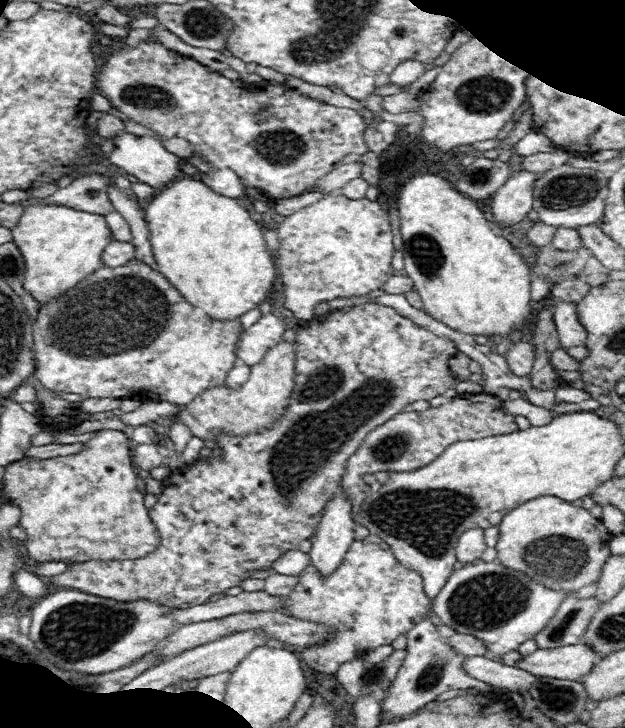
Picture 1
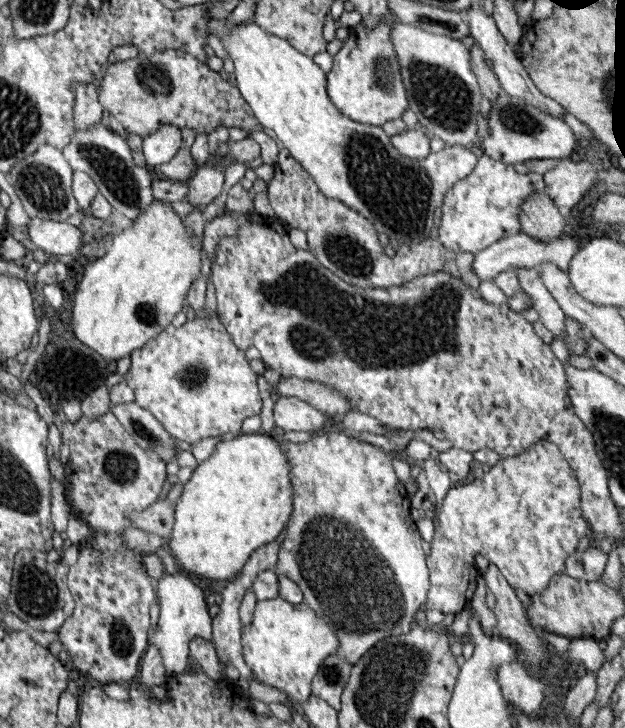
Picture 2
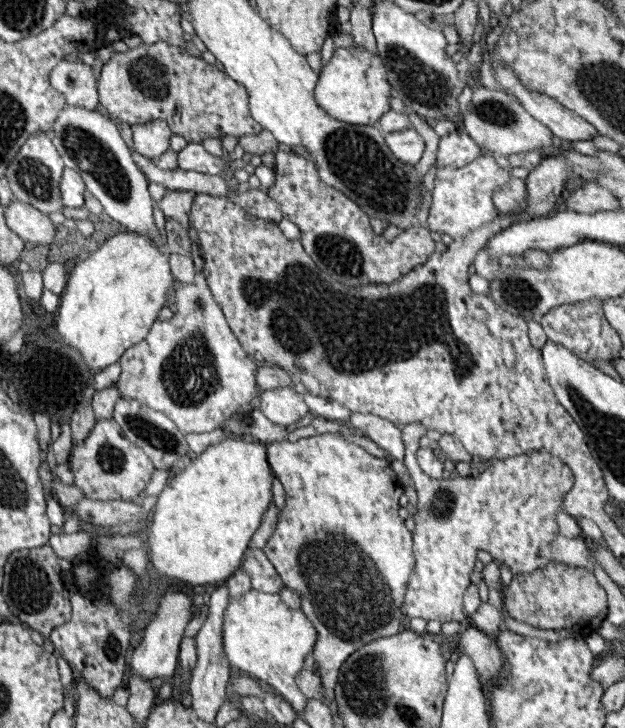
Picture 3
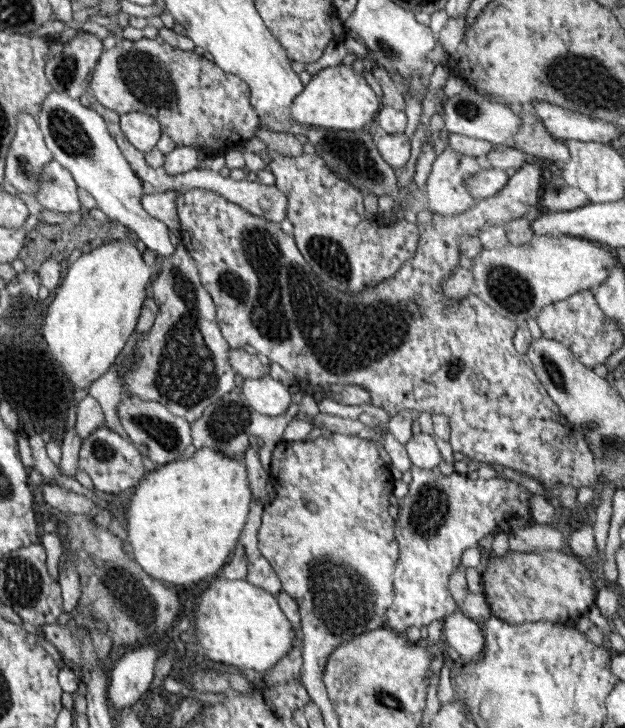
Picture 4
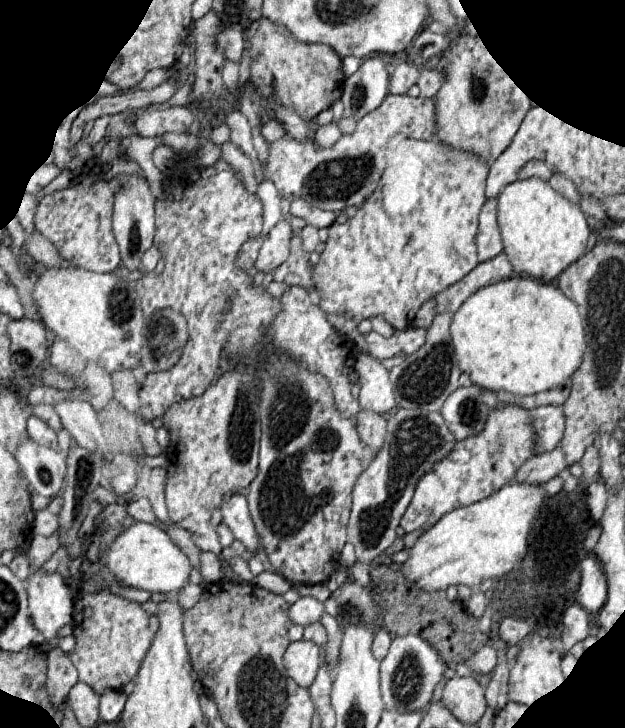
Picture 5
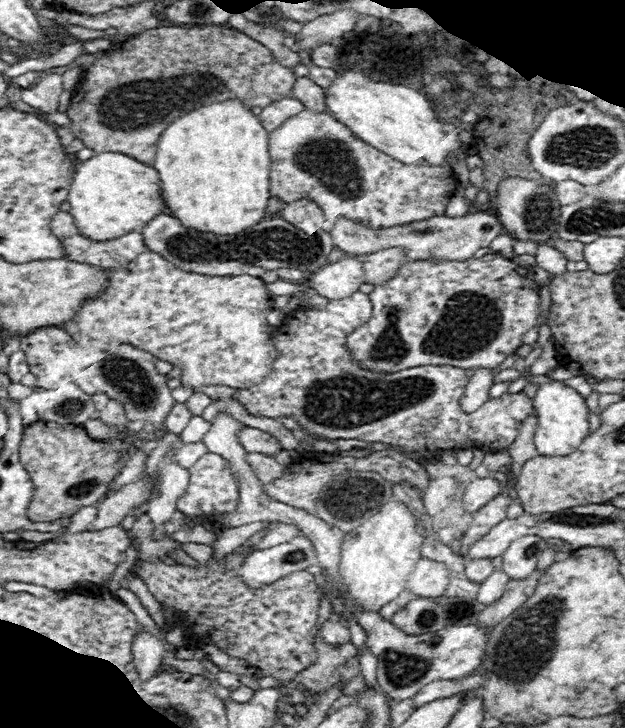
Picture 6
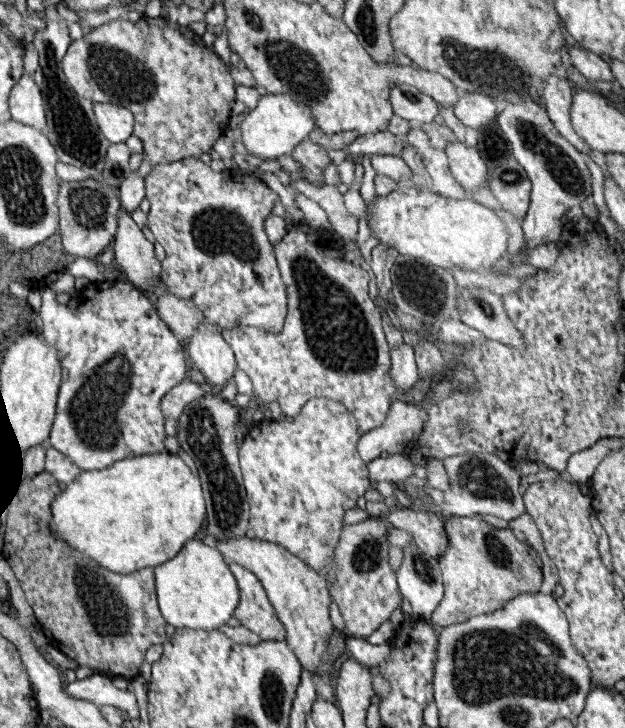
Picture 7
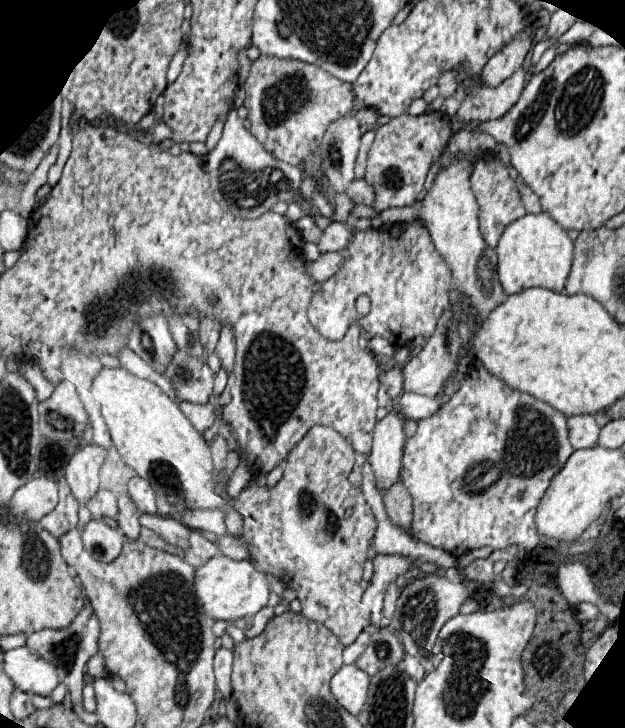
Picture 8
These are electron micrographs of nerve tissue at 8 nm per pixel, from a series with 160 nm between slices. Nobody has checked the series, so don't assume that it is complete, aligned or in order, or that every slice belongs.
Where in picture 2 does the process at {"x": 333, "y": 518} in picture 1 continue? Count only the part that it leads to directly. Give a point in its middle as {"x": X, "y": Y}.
{"x": 515, "y": 252}

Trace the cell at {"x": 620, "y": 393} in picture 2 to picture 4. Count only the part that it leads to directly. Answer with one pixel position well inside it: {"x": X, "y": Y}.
{"x": 584, "y": 398}

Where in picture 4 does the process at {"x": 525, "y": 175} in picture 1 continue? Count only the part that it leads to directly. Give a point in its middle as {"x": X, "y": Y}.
{"x": 5, "y": 210}

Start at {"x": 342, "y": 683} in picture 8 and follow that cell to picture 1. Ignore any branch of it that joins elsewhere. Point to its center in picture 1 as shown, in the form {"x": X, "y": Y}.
{"x": 569, "y": 333}

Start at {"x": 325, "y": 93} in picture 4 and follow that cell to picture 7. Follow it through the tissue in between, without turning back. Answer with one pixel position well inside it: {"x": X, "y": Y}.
{"x": 272, "y": 130}

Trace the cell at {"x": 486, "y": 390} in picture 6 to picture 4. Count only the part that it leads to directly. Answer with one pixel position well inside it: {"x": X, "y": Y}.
{"x": 264, "y": 201}

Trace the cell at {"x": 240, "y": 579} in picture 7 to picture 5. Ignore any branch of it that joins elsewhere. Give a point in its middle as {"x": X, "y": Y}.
{"x": 489, "y": 242}

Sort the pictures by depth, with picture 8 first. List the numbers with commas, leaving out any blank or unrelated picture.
8, 7, 6, 5, 4, 3, 2, 1

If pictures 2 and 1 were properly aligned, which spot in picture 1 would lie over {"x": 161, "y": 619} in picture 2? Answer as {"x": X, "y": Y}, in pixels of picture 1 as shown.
{"x": 140, "y": 123}

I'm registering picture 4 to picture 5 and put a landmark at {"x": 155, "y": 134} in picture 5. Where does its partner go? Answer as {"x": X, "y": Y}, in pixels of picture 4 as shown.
{"x": 580, "y": 441}

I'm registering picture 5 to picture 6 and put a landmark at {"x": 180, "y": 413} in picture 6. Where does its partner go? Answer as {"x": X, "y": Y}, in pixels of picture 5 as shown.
{"x": 314, "y": 216}

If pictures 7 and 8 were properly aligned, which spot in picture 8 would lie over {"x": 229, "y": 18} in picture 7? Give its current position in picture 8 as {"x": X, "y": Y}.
{"x": 192, "y": 701}

